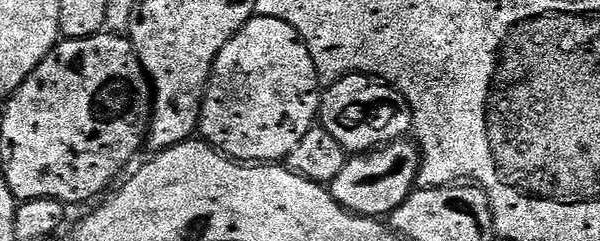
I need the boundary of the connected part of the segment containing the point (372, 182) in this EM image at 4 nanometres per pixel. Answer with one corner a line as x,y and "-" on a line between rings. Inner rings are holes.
404,138
376,148
374,152
360,152
348,159
345,170
329,186
329,191
341,207
359,216
390,217
392,212
409,198
417,187
421,149
414,139

